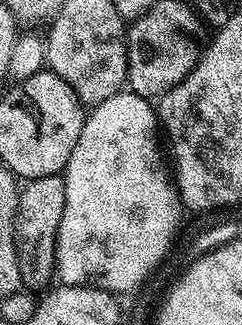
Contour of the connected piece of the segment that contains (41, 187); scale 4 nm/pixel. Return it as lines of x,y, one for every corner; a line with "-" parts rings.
46,175
42,179
28,181
20,190
20,202
16,207
16,250
25,290
43,290
49,284
47,281
53,280
56,272
56,232
62,223
65,207
63,176

